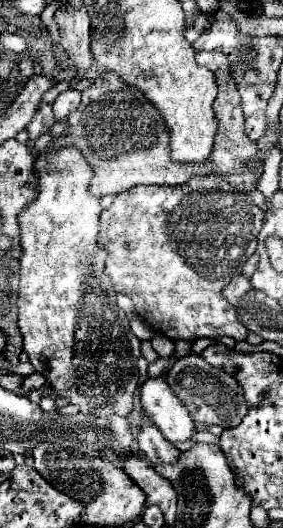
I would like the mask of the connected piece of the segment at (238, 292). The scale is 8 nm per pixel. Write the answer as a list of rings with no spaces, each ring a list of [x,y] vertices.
[[[234,276],[232,282],[224,288],[224,296],[236,306],[240,298],[250,290],[250,278],[248,276]]]

